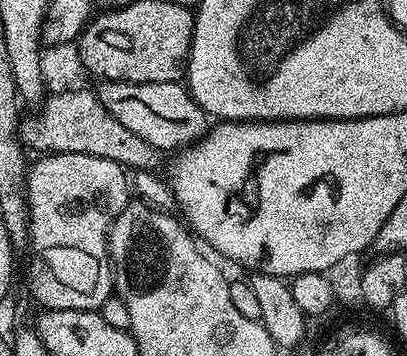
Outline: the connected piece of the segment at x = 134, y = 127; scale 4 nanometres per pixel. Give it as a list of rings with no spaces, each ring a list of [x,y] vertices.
[[[105,80],[98,85],[97,95],[102,106],[137,138],[143,138],[149,146],[174,153],[196,140],[202,140],[209,127],[209,117],[203,107],[192,98],[182,83],[169,82],[125,82]]]

